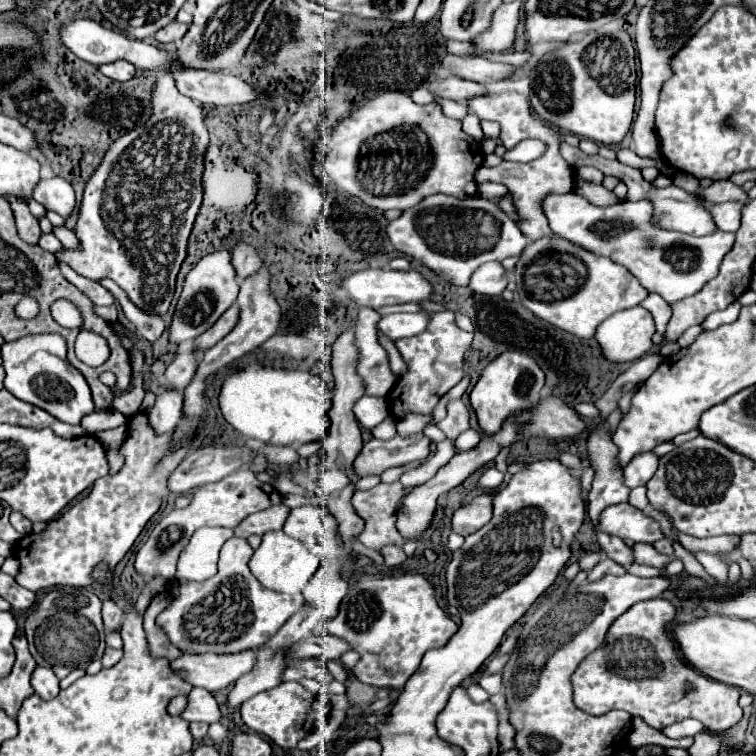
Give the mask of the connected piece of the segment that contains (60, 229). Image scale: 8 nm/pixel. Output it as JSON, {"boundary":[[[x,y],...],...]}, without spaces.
{"boundary":[[[54,226],[54,236],[56,236],[66,248],[78,248],[78,240],[76,240],[74,232],[68,230],[66,226]]]}

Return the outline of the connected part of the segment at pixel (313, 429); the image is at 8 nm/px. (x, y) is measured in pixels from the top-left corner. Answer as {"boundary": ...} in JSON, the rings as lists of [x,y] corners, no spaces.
{"boundary":[[[250,364],[226,376],[218,402],[222,416],[230,426],[248,438],[256,438],[266,444],[290,446],[324,440],[330,428],[328,412],[332,408],[332,392],[320,376],[308,370]]]}

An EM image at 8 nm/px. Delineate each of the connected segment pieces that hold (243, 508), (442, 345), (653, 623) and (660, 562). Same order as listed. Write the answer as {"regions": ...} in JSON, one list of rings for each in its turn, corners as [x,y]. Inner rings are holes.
{"regions":[[[[240,470],[216,484],[206,484],[194,490],[192,502],[184,510],[172,510],[168,516],[164,516],[152,530],[146,544],[138,550],[134,568],[142,576],[162,576],[162,578],[174,578],[176,574],[176,562],[192,534],[202,526],[224,526],[224,528],[236,528],[240,520],[246,516],[266,510],[268,506],[280,504],[280,492],[270,486],[262,484],[252,470]]],[[[442,310],[442,312],[432,312],[428,328],[408,340],[400,340],[396,348],[400,350],[404,362],[408,364],[408,374],[404,374],[398,382],[396,388],[388,394],[388,404],[390,412],[394,418],[402,418],[406,412],[432,412],[438,400],[454,388],[462,378],[464,378],[464,356],[472,346],[472,334],[460,330],[454,324],[454,312]]],[[[652,598],[634,604],[618,616],[610,626],[604,644],[588,654],[572,674],[574,704],[592,716],[620,708],[642,718],[656,730],[664,730],[684,718],[700,720],[704,730],[712,734],[736,726],[742,718],[742,708],[738,706],[740,690],[702,676],[678,656],[674,642],[668,636],[674,612],[676,608],[668,600]],[[650,646],[654,660],[650,660]]],[[[636,542],[632,546],[632,558],[636,564],[646,564],[646,566],[654,566],[654,568],[666,568],[666,564],[674,560],[674,556],[658,554],[650,544],[640,544],[640,542]]]]}

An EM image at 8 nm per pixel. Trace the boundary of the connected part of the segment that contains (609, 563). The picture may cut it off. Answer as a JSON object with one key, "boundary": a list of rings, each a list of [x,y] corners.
{"boundary":[[[602,558],[602,560],[588,572],[588,580],[590,580],[590,582],[600,580],[600,578],[606,576],[606,574],[616,574],[616,576],[620,576],[620,574],[626,574],[626,570],[624,570],[624,566],[616,564],[614,560],[610,560],[610,558]]]}

